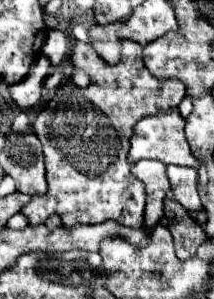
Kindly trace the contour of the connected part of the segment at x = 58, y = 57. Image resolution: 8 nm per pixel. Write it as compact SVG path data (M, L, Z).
M59 29L55 31L49 31L47 33L47 41L43 45L43 53L49 57L51 65L59 65L67 59L69 55L69 49L71 49L71 41L67 39L67 35Z

